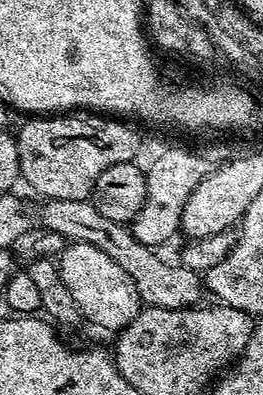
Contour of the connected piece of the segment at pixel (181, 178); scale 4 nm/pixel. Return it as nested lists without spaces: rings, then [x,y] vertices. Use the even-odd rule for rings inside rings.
[[[166,147],[158,159],[154,159],[147,166],[144,178],[146,179],[146,203],[142,203],[142,211],[130,223],[134,239],[143,245],[159,247],[164,245],[172,236],[181,232],[180,220],[186,201],[191,192],[212,171],[221,164],[222,157],[216,153],[199,153],[196,149],[172,149]]]

